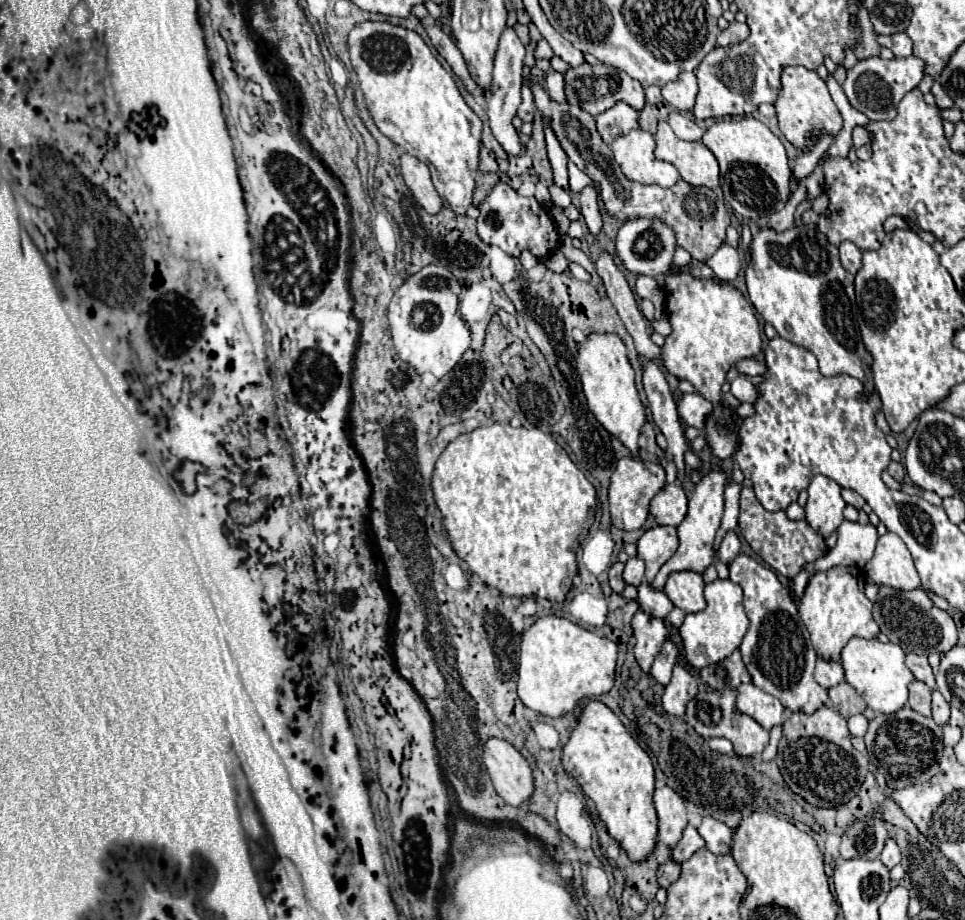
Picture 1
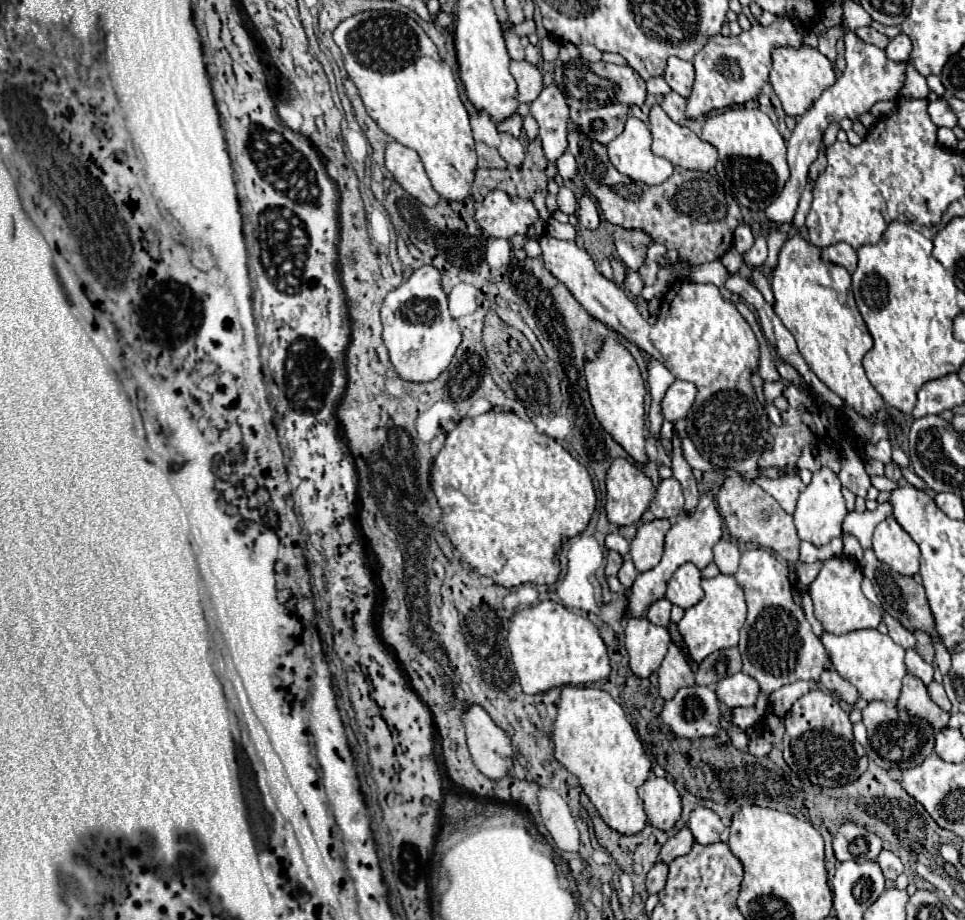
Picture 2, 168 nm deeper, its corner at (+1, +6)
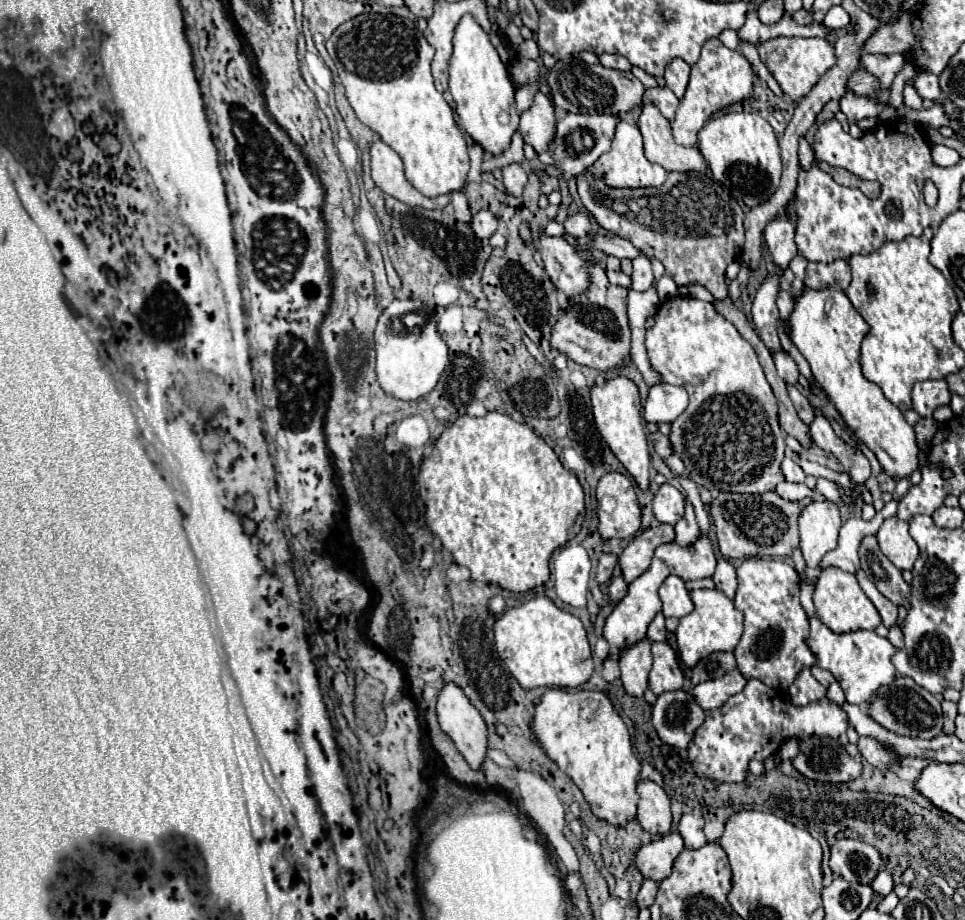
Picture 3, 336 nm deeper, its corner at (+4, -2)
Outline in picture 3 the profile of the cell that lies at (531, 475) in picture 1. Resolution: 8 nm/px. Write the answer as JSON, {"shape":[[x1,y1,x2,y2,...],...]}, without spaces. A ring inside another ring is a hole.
{"shape":[[488,411,484,417,462,415,452,425,448,425,442,431,442,435,434,441,432,457,430,459,428,457,422,459,420,473,418,473,418,483,420,483,420,497,422,497,424,505,426,505,426,515,424,515,426,517,426,525,440,539,442,547,452,555,454,563,468,567,474,581,498,583,502,589,508,589,512,593,524,593,528,589,544,585,548,581,548,577,550,577,548,559,550,559,552,551,558,549,560,545,564,545,566,541,570,541,572,537,576,537,576,533,580,531,582,519,584,519,584,491,582,491,582,485,576,479,576,475,562,467,562,463,558,461,556,453,526,423,518,423,512,417,502,415,498,411]]}

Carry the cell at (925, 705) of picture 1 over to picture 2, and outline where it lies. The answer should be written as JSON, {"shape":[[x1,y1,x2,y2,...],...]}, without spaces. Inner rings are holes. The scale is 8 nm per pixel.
{"shape":[[907,651,907,655,905,655,905,663,907,663,907,669,909,669,909,673,911,675,915,675,915,677,919,677,923,683,925,683,925,687,933,681,933,667,929,665,929,663,925,663,915,651]]}

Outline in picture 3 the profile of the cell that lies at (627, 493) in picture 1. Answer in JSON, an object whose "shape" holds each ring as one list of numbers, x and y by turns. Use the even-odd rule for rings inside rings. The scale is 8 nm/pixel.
{"shape":[[606,473,596,487,598,533,602,539,632,539,640,529,640,507,632,481,622,473]]}

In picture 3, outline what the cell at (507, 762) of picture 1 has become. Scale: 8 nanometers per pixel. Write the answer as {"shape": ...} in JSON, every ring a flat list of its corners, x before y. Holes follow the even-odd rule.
{"shape":[[446,681,444,687,440,689,440,693,438,693,438,705,436,705,436,715,438,715,440,729,452,739,452,743,464,755,464,759,468,761,468,765,472,765,472,769,480,769,480,765,486,759,486,751,488,751,486,723,484,723,482,715,474,709,474,705,468,701,468,697,462,693,462,689,456,683]]}

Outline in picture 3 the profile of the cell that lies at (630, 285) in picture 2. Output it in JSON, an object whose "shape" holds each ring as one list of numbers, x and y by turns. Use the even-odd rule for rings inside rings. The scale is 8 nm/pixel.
{"shape":[[586,259,586,267,590,273,590,285,584,293,568,299,568,307,552,325,550,345,580,365,600,371,618,369,626,363,626,357,630,357,630,327,626,317,628,291,610,285,606,271,596,261]]}

